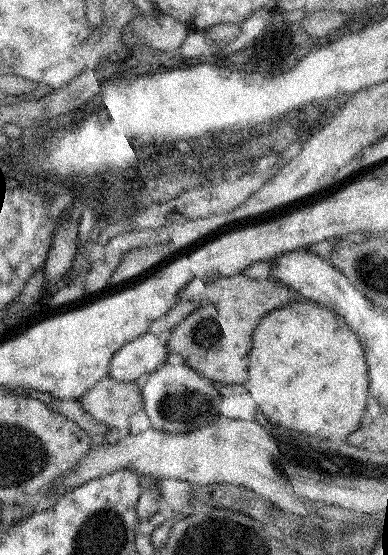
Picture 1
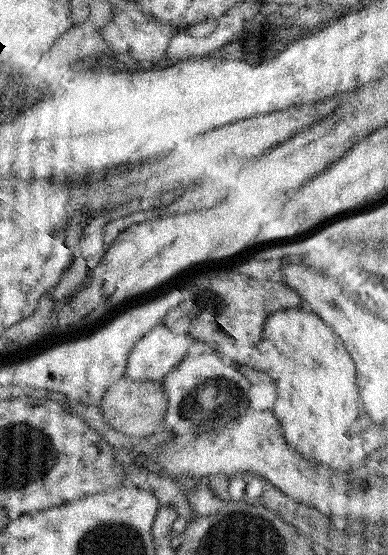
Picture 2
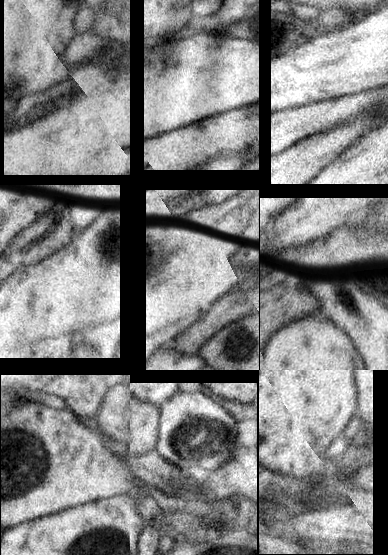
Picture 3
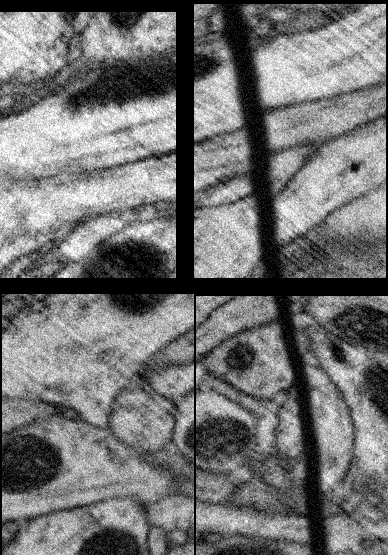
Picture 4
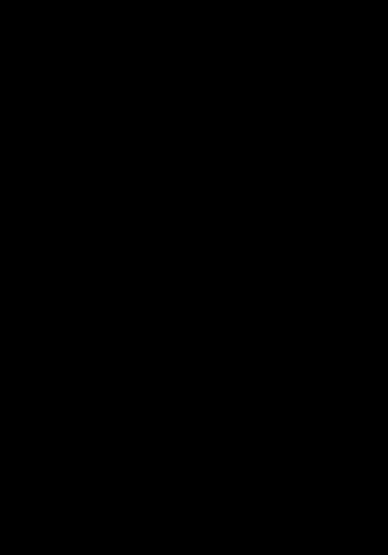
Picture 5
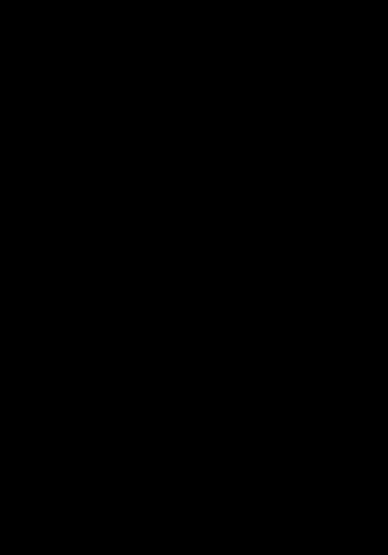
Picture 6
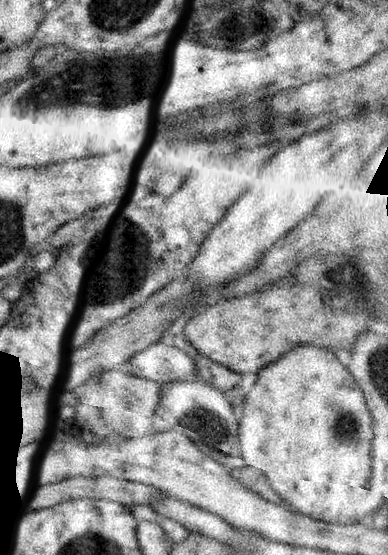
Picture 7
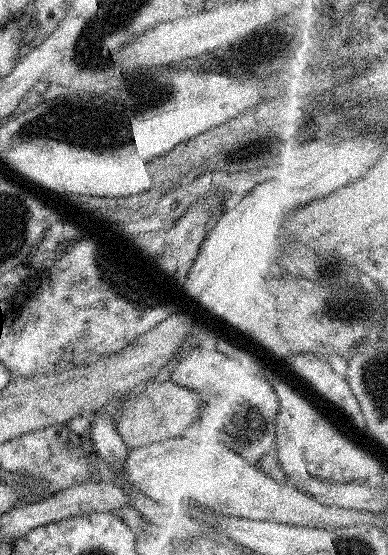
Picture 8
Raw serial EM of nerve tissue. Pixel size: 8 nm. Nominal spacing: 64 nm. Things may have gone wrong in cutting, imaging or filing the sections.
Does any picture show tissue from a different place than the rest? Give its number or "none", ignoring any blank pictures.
none

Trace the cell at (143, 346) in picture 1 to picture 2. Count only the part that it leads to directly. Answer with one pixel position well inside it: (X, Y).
(156, 355)

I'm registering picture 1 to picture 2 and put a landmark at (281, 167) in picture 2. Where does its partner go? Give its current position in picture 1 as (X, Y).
(305, 170)

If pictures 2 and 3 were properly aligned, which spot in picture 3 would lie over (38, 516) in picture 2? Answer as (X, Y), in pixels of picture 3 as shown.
(33, 524)

